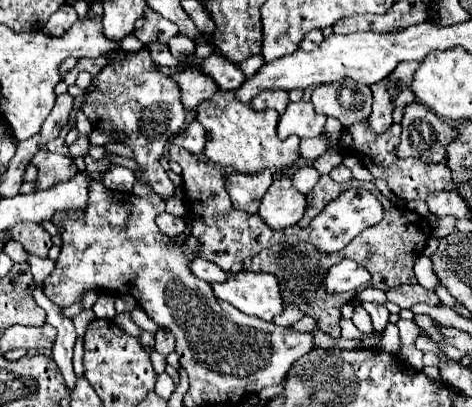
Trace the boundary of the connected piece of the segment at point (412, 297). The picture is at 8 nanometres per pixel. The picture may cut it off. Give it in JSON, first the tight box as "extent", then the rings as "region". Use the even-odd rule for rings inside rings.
{"extent":[386,285,440,309],"region":[[[400,285],[390,291],[386,291],[388,301],[396,303],[402,309],[410,309],[416,303],[428,303],[428,305],[440,305],[440,299],[434,291],[424,289],[422,285]]]}

